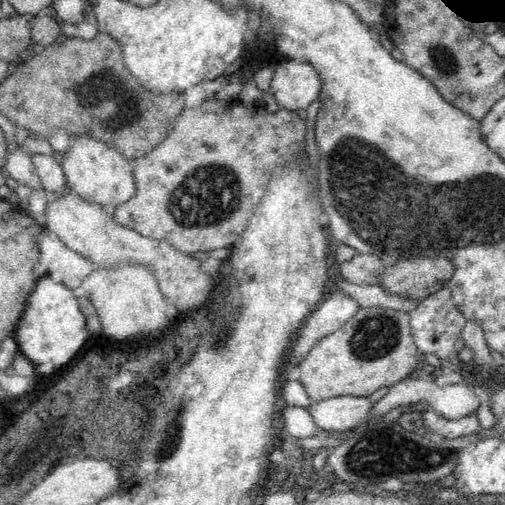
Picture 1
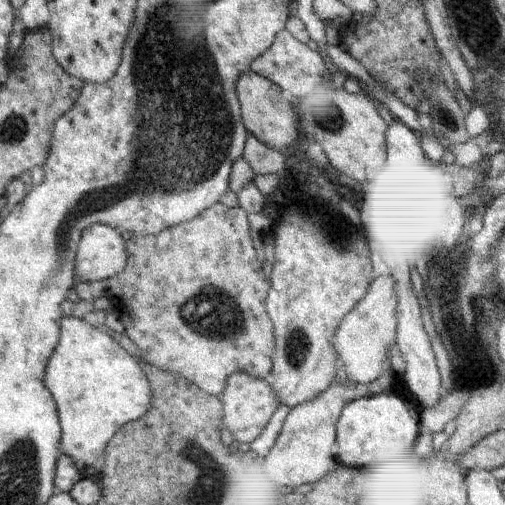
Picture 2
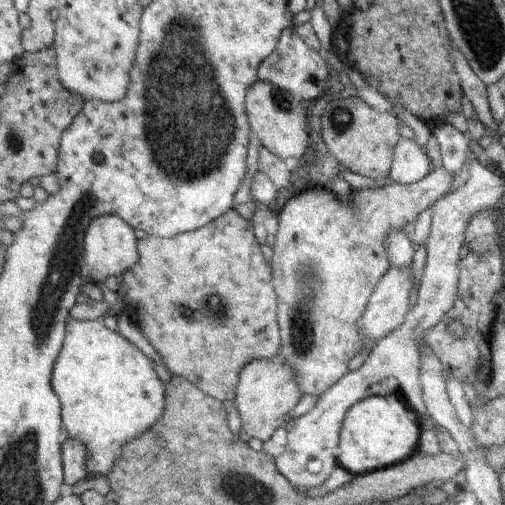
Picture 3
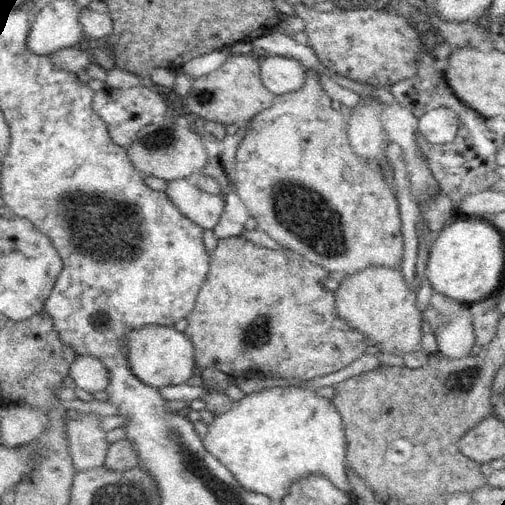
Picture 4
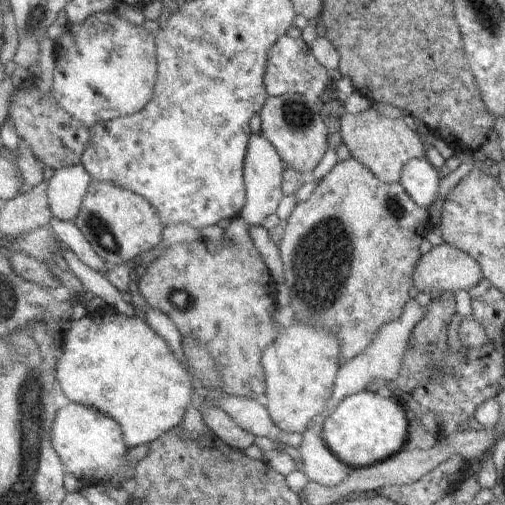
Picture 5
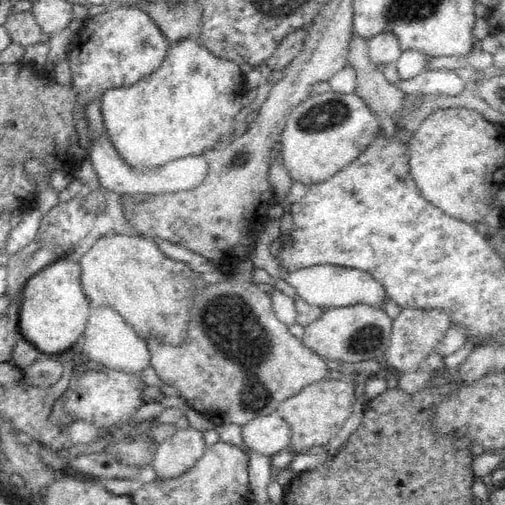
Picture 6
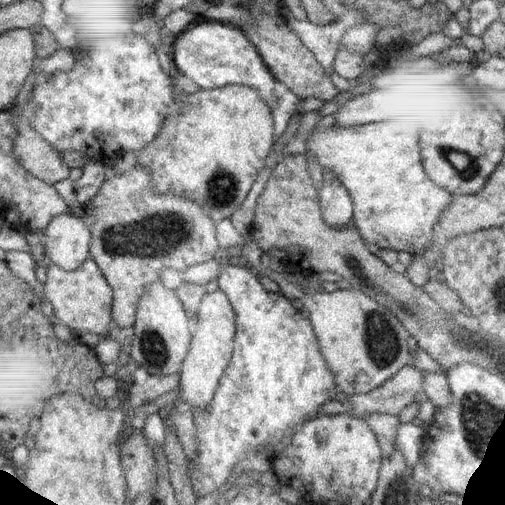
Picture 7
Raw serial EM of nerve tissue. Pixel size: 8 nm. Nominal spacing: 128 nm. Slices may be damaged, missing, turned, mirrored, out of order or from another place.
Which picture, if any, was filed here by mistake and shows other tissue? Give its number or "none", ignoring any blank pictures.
none

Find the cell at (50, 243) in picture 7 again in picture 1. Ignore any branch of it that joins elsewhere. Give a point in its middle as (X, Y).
(337, 415)

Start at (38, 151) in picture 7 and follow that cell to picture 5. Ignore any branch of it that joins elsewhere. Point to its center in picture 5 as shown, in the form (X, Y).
(445, 269)

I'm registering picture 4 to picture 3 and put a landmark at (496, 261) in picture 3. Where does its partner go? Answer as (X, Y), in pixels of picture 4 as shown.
(400, 58)

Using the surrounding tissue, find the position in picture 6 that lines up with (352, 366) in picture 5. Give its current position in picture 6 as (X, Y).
(116, 316)

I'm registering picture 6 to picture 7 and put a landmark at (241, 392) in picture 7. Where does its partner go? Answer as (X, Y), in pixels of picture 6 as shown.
(392, 253)

